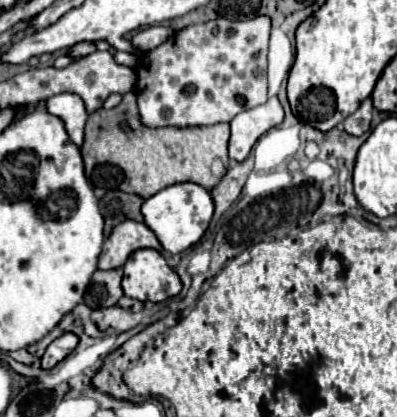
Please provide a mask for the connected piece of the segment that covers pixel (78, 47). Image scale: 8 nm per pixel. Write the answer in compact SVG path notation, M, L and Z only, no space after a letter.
M78 42L78 44L70 46L66 54L68 54L70 58L74 58L74 60L80 60L80 58L84 58L84 56L92 54L92 52L96 52L96 46L94 46L94 42Z

